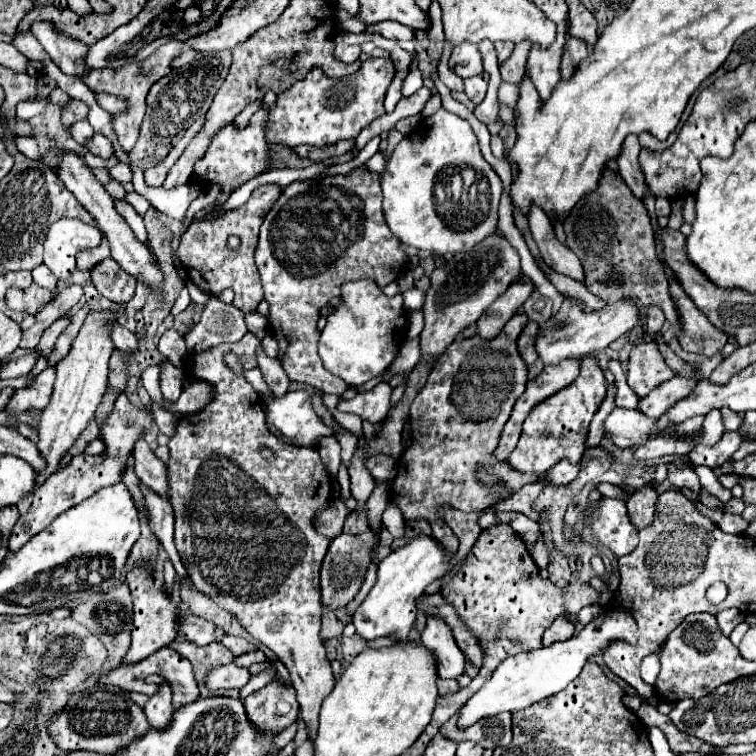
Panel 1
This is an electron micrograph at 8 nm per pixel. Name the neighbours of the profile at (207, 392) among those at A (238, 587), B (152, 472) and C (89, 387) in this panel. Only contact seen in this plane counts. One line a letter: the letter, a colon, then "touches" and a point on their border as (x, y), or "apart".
A: touches (209, 402)
B: apart
C: apart

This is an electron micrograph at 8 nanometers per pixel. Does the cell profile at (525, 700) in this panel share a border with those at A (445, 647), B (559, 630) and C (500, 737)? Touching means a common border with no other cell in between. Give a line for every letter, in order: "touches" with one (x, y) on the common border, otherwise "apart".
A: apart
B: touches (559, 640)
C: touches (479, 718)

